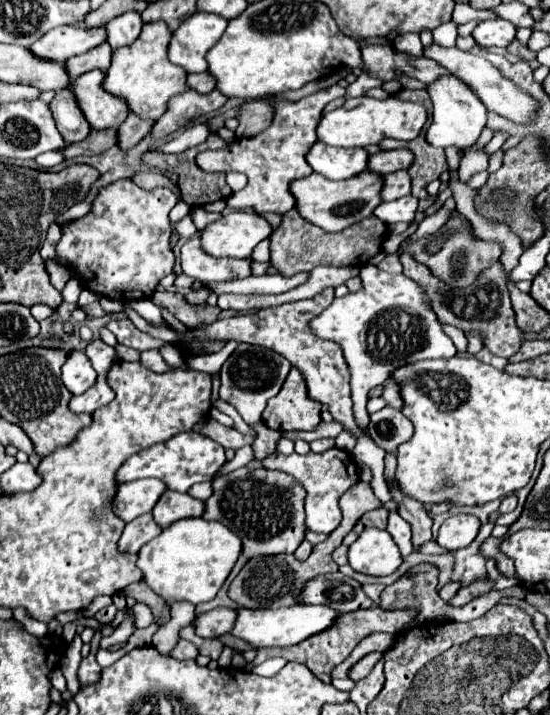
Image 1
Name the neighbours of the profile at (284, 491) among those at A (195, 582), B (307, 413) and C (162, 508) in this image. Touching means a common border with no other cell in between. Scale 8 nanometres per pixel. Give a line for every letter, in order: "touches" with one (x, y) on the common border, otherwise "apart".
A: touches (228, 528)
B: apart
C: touches (203, 509)

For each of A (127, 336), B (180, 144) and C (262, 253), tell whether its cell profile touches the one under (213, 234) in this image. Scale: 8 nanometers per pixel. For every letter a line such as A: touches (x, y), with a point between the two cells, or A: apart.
A: apart
B: apart
C: touches (257, 244)

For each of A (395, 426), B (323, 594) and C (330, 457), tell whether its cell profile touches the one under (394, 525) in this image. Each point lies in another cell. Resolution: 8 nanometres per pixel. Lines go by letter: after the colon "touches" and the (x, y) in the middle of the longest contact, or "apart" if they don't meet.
A: apart
B: apart
C: apart

